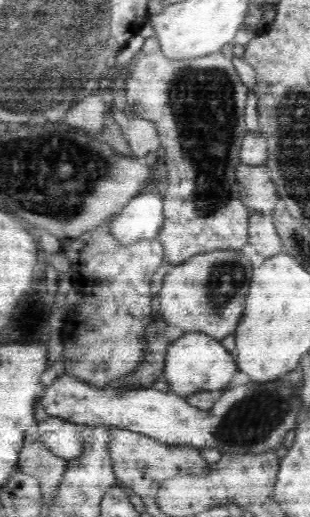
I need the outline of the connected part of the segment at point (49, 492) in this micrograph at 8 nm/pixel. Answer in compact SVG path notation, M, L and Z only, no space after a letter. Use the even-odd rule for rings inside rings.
M35 420L26 430L16 467L38 480L41 494L47 500L57 492L68 460L54 455L40 440L38 422L44 421Z

